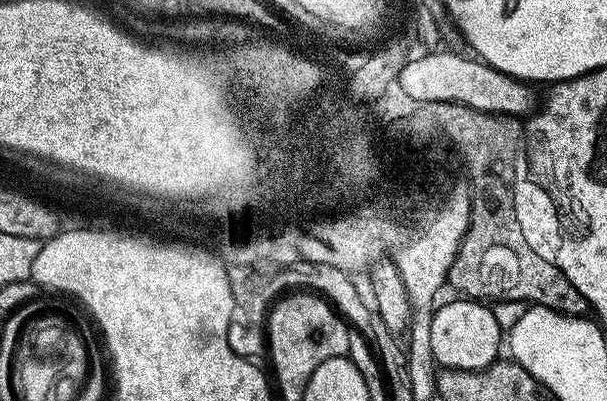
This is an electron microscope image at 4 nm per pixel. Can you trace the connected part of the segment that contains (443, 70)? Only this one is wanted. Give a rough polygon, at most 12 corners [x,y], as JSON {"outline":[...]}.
{"outline":[[449,50],[410,57],[401,90],[532,115],[539,94],[476,56]]}

